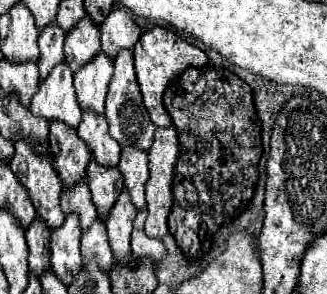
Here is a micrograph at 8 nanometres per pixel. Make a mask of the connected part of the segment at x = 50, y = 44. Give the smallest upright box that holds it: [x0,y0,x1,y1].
[38,24,64,80]

